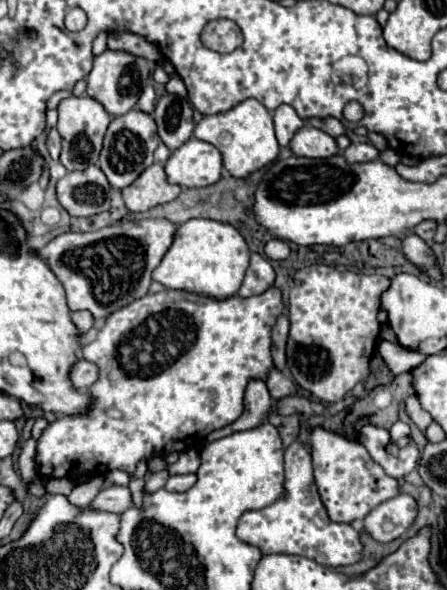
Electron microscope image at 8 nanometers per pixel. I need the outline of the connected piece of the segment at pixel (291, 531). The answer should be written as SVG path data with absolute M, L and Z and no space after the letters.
M294 440L284 450L284 468L286 496L266 508L244 512L238 520L236 536L242 542L260 548L262 554L298 554L312 558L328 568L350 566L360 562L364 550L360 542L360 532L356 532L350 524L332 522L326 514L326 508L314 484L310 446L306 442Z

